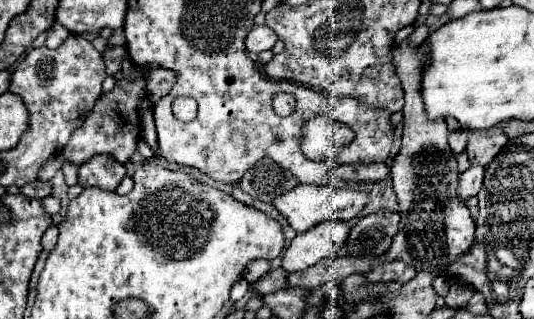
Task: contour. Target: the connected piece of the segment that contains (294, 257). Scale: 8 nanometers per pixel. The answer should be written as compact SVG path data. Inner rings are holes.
M321 221L305 233L299 233L283 253L283 269L303 271L321 259L335 257L349 235L349 225L343 221Z

